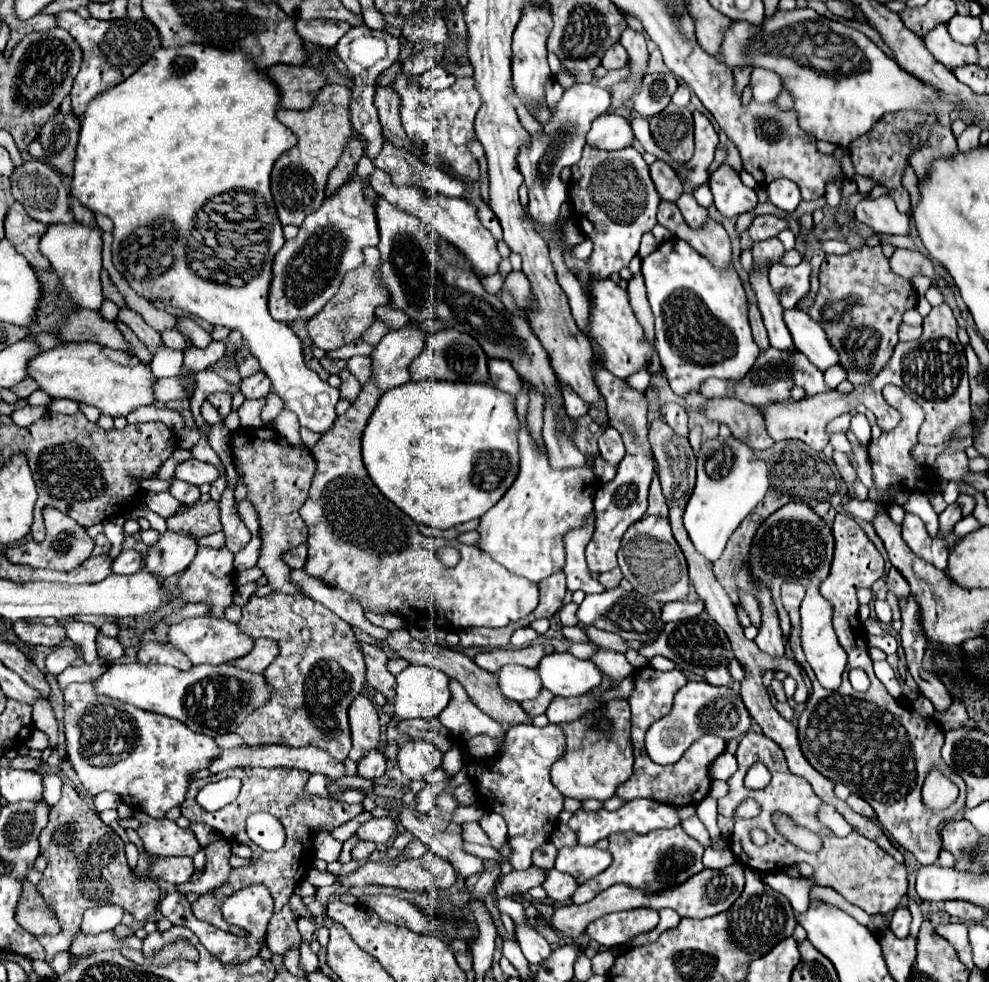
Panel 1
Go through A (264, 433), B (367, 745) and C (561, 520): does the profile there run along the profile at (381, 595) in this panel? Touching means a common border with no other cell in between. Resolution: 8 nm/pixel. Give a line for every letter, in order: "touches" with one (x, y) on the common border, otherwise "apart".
A: touches (307, 496)
B: apart
C: touches (505, 566)

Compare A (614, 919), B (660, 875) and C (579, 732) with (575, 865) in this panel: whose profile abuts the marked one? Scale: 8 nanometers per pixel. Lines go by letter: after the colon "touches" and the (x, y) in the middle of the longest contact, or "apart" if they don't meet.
A: apart
B: touches (602, 870)
C: apart

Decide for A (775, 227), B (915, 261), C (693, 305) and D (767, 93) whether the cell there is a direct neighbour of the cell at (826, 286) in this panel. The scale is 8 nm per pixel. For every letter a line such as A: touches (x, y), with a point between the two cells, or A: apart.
A: apart
B: touches (895, 272)
C: apart
D: apart

